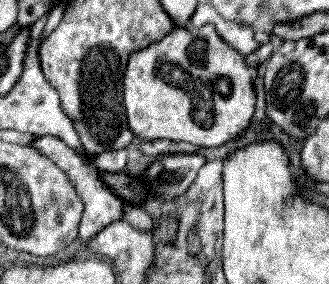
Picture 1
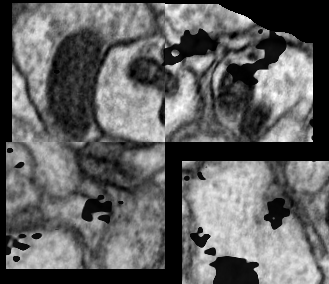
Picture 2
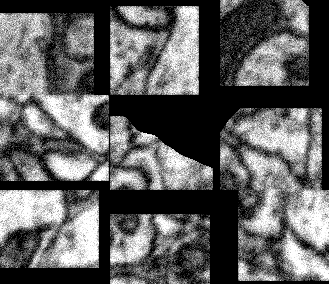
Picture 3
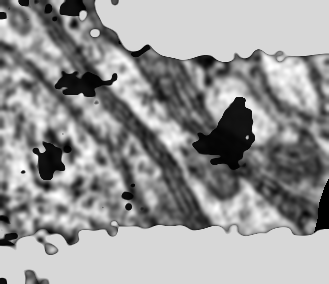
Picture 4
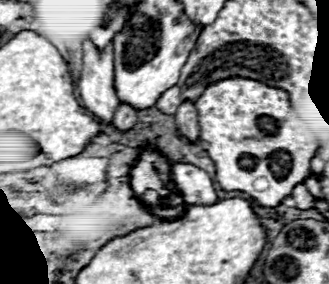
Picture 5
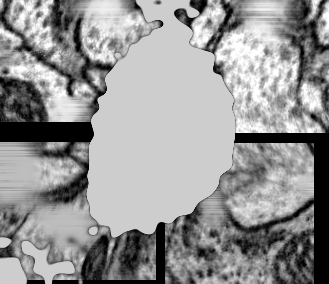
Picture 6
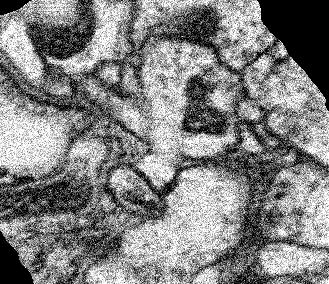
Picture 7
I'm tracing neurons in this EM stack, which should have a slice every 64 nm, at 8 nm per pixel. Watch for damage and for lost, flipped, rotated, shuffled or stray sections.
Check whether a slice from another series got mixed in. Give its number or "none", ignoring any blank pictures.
4

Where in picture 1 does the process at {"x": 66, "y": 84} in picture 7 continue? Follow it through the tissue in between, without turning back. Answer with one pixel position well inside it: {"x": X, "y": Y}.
{"x": 133, "y": 213}

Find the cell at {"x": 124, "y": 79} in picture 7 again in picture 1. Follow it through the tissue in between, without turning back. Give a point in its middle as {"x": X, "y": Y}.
{"x": 158, "y": 148}

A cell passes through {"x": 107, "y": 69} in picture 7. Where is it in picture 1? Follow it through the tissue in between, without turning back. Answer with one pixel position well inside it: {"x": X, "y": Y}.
{"x": 109, "y": 162}

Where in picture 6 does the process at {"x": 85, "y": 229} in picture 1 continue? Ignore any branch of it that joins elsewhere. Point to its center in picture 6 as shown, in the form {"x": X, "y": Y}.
{"x": 14, "y": 92}

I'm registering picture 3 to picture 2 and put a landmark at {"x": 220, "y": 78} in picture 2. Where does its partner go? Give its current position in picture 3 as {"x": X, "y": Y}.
{"x": 180, "y": 248}

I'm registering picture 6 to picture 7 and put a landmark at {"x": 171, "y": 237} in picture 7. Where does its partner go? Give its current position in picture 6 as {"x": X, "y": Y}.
{"x": 256, "y": 100}

